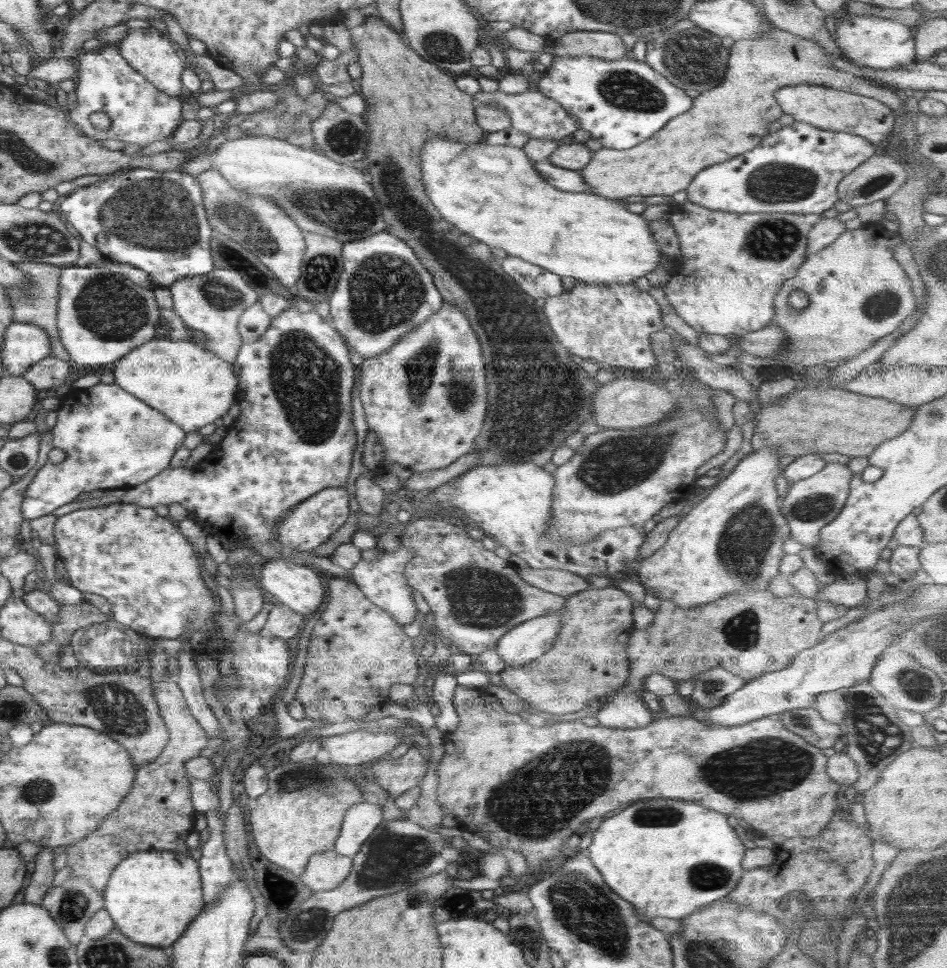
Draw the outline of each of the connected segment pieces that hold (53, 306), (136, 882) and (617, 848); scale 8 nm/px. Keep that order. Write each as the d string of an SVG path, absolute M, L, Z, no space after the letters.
M18 263L15 266L27 275L30 283L32 283L32 288L30 290L21 290L20 288L8 288L8 286L5 286L6 292L8 292L8 299L14 309L13 322L41 325L41 328L44 328L49 333L49 337L52 338L52 356L71 362L71 358L68 356L69 352L61 344L57 328L58 304L60 302L59 275L61 267L42 263Z
M177 851L136 852L129 858L118 864L114 880L109 879L110 888L102 892L105 909L118 920L118 930L130 940L168 950L204 908L198 863Z
M650 798L630 804L620 814L604 820L602 826L592 832L592 842L588 846L590 860L604 882L650 919L683 919L714 900L726 897L746 871L741 865L746 851L726 815L712 812L696 802L674 798Z

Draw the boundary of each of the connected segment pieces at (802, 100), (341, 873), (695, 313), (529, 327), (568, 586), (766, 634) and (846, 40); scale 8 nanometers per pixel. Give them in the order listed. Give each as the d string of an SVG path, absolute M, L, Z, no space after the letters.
M809 84L785 86L774 92L774 99L780 105L781 112L791 114L796 121L810 123L826 130L862 136L879 147L886 142L894 126L895 113L886 104L837 88Z
M334 849L316 853L310 857L300 880L312 890L329 891L346 879L352 865L352 856L342 855Z
M687 201L685 204L678 205L671 204L671 211L669 222L671 226L677 231L678 247L680 247L682 262L674 262L673 270L668 271L670 280L663 287L668 302L672 305L676 313L681 316L686 324L689 324L692 329L699 334L718 334L724 337L731 337L733 334L738 338L744 337L748 332L755 332L770 325L772 316L774 316L774 296L781 290L782 284L786 280L790 280L798 273L800 266L805 262L806 246L808 245L808 236L810 230L821 219L818 214L791 214L791 213L745 213L737 214L734 212L714 211Z
M368 16L363 23L365 32L358 40L352 40L352 49L357 50L356 63L363 72L357 90L368 104L361 116L371 130L365 150L365 171L382 206L386 231L410 245L418 261L431 275L443 302L452 304L467 316L472 328L480 335L478 341L486 364L488 409L482 430L476 435L471 448L480 454L480 459L470 470L478 466L504 464L507 461L514 464L530 462L536 466L544 466L551 462L554 450L565 444L570 434L578 432L580 424L593 420L592 396L601 384L590 378L584 370L576 370L578 364L572 362L570 353L559 344L546 315L542 312L542 306L538 308L534 302L536 299L524 293L514 280L502 271L493 248L474 239L469 246L459 244L463 233L442 219L442 215L436 211L430 197L426 195L420 170L420 154L422 146L428 140L448 138L458 140L458 144L478 144L484 141L486 132L476 122L473 96L460 91L455 79L446 76L445 71L438 70L434 64L418 56L405 39L382 18Z
M518 567L517 570L528 584L566 598L574 593L592 589L592 585L586 581L585 577L562 569Z
M768 589L766 591L744 590L736 594L722 596L704 606L681 608L672 600L662 600L655 613L654 622L648 628L638 628L630 635L627 644L630 662L627 682L618 693L636 693L645 691L645 678L659 673L676 682L693 680L693 676L701 674L712 667L722 665L726 670L749 682L768 672L777 672L792 663L799 652L814 647L823 638L823 622L816 612L816 601L813 597L793 594L776 597Z
M852 14L848 18L842 16L835 20L834 42L840 48L842 56L852 63L868 68L898 69L916 61L914 31L906 24L900 24L898 20Z

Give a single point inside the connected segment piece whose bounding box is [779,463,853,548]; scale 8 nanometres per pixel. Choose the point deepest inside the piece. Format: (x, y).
(810, 504)

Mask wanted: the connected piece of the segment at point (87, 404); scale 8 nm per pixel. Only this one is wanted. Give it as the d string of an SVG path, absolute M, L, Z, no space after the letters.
M98 383L86 389L69 387L61 392L60 399L60 407L55 412L55 424L51 428L52 444L53 448L64 450L66 456L58 464L48 460L26 488L20 507L22 518L26 520L46 516L58 510L60 506L72 502L84 492L112 488L129 489L149 482L170 466L172 456L182 446L186 436L186 431L178 424L116 383Z

